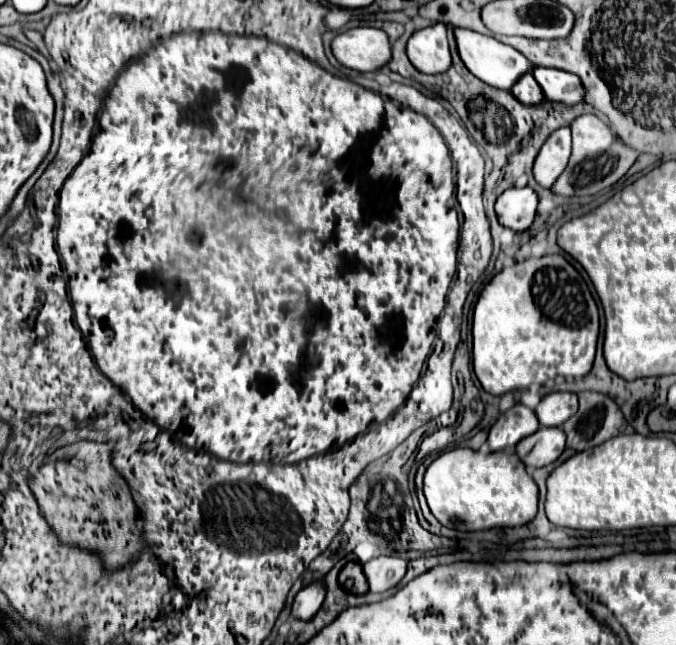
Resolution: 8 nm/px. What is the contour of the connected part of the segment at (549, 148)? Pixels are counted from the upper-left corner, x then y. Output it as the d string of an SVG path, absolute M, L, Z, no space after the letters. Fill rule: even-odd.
M562 127L546 139L534 161L536 181L542 187L550 189L554 181L560 177L560 173L566 169L568 157L570 157L570 127Z

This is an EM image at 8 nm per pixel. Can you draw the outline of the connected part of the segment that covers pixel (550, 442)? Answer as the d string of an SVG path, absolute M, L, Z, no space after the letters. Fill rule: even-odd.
M542 427L538 433L522 439L516 445L516 455L532 471L554 463L566 447L566 435L560 427Z

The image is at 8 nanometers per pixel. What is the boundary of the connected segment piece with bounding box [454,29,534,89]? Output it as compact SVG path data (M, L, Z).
M454 29L456 35L456 43L458 43L458 51L460 57L464 61L464 65L468 67L468 71L472 75L476 75L478 79L482 79L484 83L490 83L492 87L498 89L512 89L512 85L526 73L530 73L534 69L534 65L514 47L500 43L494 37L470 31L470 29Z

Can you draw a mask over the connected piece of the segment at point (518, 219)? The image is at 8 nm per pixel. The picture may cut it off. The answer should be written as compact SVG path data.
M510 187L498 197L496 215L504 227L512 231L524 231L536 217L536 205L538 195L532 187Z

